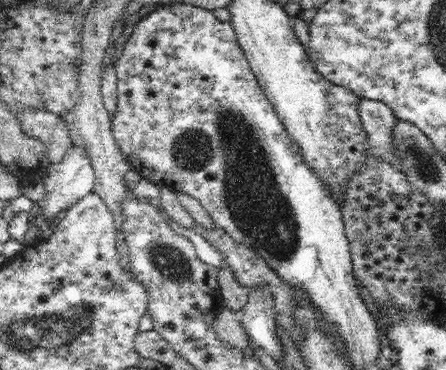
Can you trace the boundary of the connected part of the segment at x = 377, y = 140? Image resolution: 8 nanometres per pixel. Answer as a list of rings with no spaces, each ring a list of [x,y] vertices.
[[[362,98],[357,107],[364,131],[368,136],[368,146],[375,157],[381,157],[385,161],[400,166],[400,160],[392,151],[392,130],[399,120],[384,102]]]

